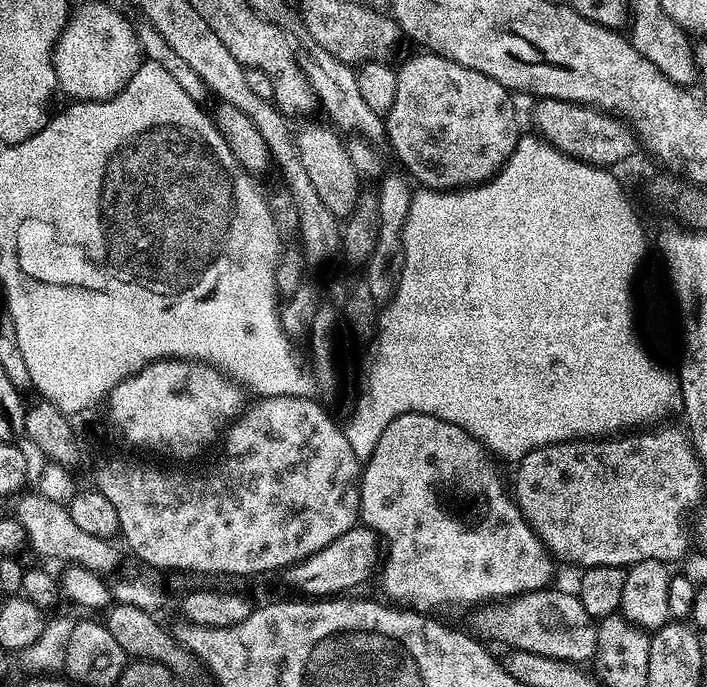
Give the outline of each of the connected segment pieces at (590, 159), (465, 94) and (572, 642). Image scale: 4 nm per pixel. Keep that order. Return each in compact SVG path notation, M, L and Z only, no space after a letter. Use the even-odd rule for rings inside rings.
M553 96L537 99L535 103L535 131L540 139L564 155L572 156L583 164L611 166L635 153L635 135L617 117L590 108L587 104L576 104L572 100L559 100Z
M427 54L428 56L412 56L405 62L401 68L395 69L396 85L394 86L393 104L389 106L386 113L386 140L396 151L396 156L402 163L408 167L408 172L414 179L428 190L459 190L469 186L484 183L485 180L492 179L504 163L510 158L510 154L516 148L518 139L518 131L516 132L516 120L512 117L512 104L508 101L510 97L509 89L502 87L498 82L494 82L494 78L490 78L486 74L482 74L478 70L470 70L466 66L462 66L458 62L454 62L445 56L437 56L435 54Z
M545 586L538 591L520 593L492 602L474 616L474 629L481 637L496 640L505 647L530 651L558 660L582 664L589 661L595 650L596 626L586 613L579 595ZM490 605L490 606L488 606Z

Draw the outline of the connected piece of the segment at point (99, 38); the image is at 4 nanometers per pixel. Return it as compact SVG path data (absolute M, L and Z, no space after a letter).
M88 2L78 7L50 53L57 89L69 99L83 103L112 99L142 63L135 25L104 2Z

